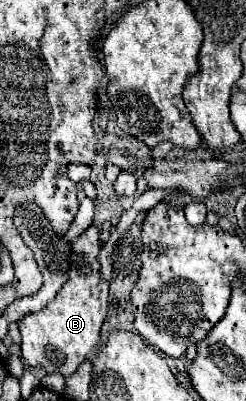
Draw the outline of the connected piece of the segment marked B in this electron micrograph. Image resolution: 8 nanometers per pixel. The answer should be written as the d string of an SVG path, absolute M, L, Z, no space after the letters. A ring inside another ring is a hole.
M89 227L85 229L73 243L71 253L71 269L69 281L63 285L63 291L37 313L29 313L19 321L21 329L21 355L23 361L39 371L41 375L59 373L63 377L71 377L75 369L97 349L101 339L101 325L107 317L107 293L109 283L101 277L101 265L97 261L99 255L99 229ZM55 307L55 311L53 311ZM63 355L75 355L75 365L63 365Z

